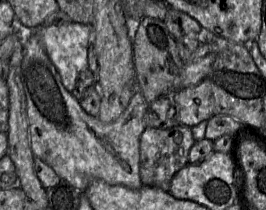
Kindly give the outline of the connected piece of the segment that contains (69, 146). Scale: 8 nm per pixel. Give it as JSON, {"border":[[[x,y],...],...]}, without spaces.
{"border":[[[37,32],[26,34],[23,40],[21,80],[27,102],[29,140],[33,154],[49,165],[61,180],[84,192],[91,181],[100,179],[111,185],[123,185],[131,189],[143,186],[140,178],[140,138],[147,128],[145,114],[148,104],[140,90],[136,90],[128,107],[111,123],[103,123],[99,117],[87,114],[80,102],[62,84],[61,77],[49,59]]]}

